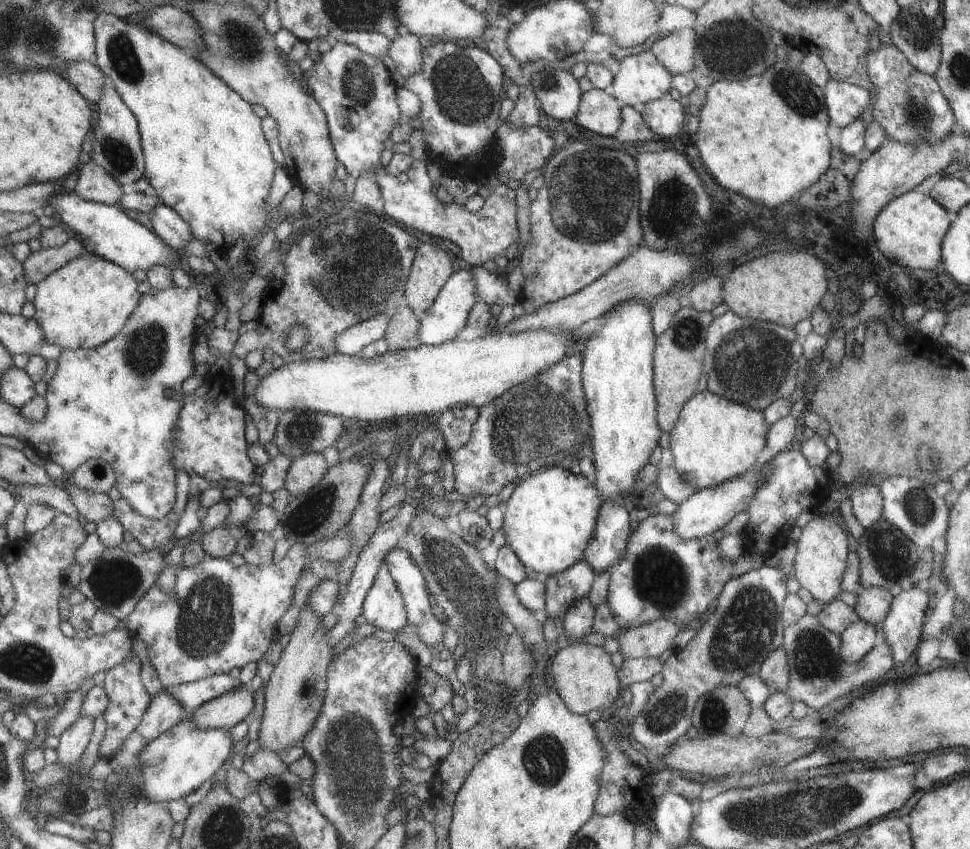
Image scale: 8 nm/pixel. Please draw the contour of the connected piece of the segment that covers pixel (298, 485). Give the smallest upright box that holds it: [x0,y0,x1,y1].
[286,453,332,498]

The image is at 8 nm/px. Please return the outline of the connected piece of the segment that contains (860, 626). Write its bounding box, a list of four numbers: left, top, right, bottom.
[840,618,878,663]

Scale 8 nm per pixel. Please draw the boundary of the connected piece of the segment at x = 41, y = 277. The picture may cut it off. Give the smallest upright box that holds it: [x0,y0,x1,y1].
[23,234,86,286]

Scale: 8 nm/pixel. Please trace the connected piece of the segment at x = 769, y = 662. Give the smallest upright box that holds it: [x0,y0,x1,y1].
[757,646,789,691]

